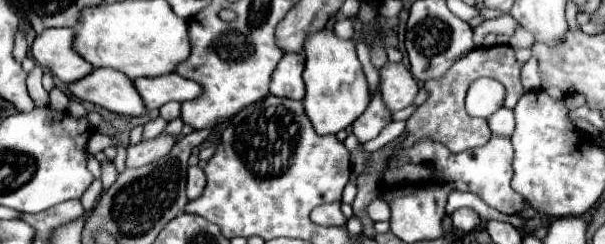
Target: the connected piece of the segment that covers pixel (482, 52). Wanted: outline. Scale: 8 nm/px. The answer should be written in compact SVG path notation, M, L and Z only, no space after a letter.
M494 45L494 47L478 47L474 51L470 51L466 57L458 59L444 77L440 79L432 79L426 81L426 89L430 91L430 97L426 99L424 105L420 105L414 115L406 121L406 133L408 139L404 141L404 145L412 145L416 139L420 137L432 137L438 143L444 143L452 153L460 153L464 149L472 149L472 147L480 147L484 145L492 131L488 129L488 123L484 123L484 119L472 119L468 117L468 113L464 111L464 97L466 91L470 87L472 81L480 79L480 77L492 77L496 81L500 81L506 89L504 105L508 109L513 109L522 97L524 89L520 83L520 63L514 59L514 49L510 45Z

